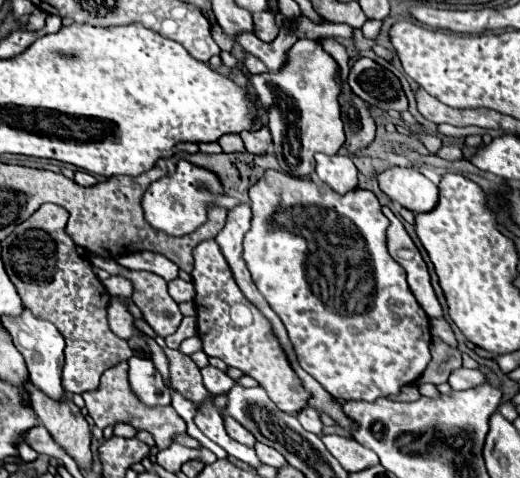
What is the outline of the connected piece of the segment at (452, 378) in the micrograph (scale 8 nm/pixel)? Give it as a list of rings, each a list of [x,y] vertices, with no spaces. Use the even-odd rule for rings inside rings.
[[[459,367],[455,371],[451,371],[449,375],[449,385],[451,389],[471,389],[475,385],[481,385],[485,383],[485,377],[481,371],[477,369],[465,369],[465,367]]]

